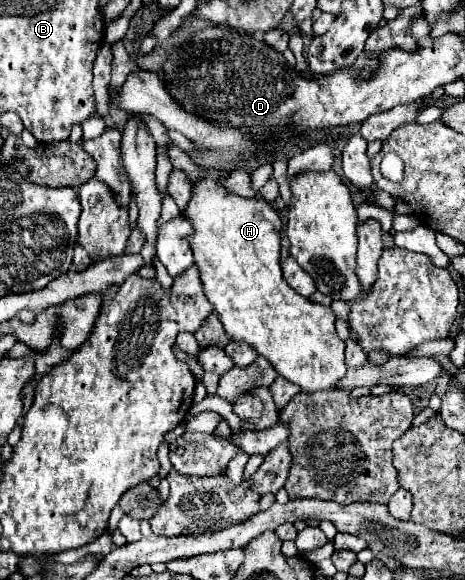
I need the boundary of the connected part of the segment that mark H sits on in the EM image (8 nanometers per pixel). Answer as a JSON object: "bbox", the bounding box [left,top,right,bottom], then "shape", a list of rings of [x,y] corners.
{"bbox":[181,168,345,392],"shape":[[[209,168],[195,184],[191,192],[189,204],[181,210],[181,214],[191,222],[193,234],[187,238],[195,256],[195,264],[201,272],[203,292],[213,304],[213,310],[219,316],[227,336],[235,342],[245,342],[255,348],[261,356],[265,356],[275,370],[285,376],[289,382],[301,386],[303,392],[317,390],[333,390],[335,382],[343,378],[345,366],[345,344],[335,334],[335,314],[329,306],[313,304],[301,294],[295,294],[291,286],[287,286],[281,266],[279,266],[279,240],[281,240],[281,218],[277,210],[265,202],[263,198],[241,198],[231,194],[221,180],[225,180],[229,172]]]}

